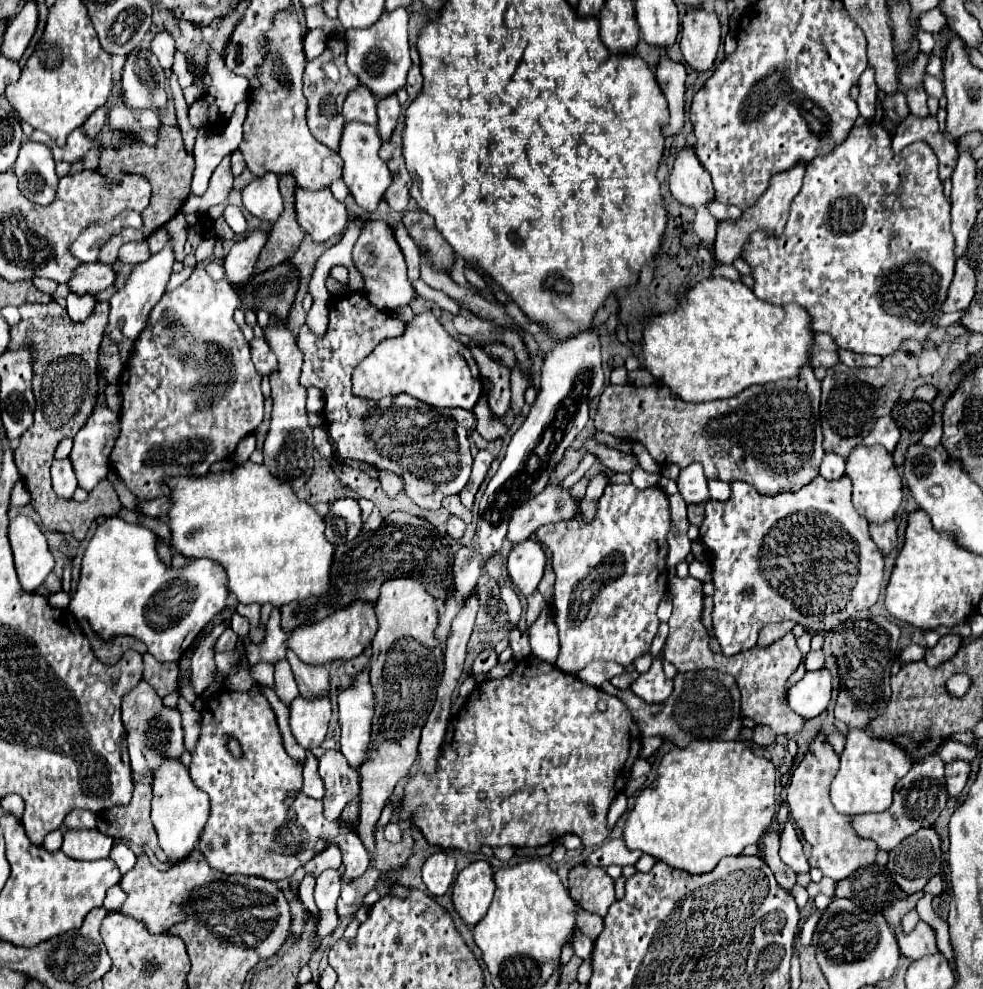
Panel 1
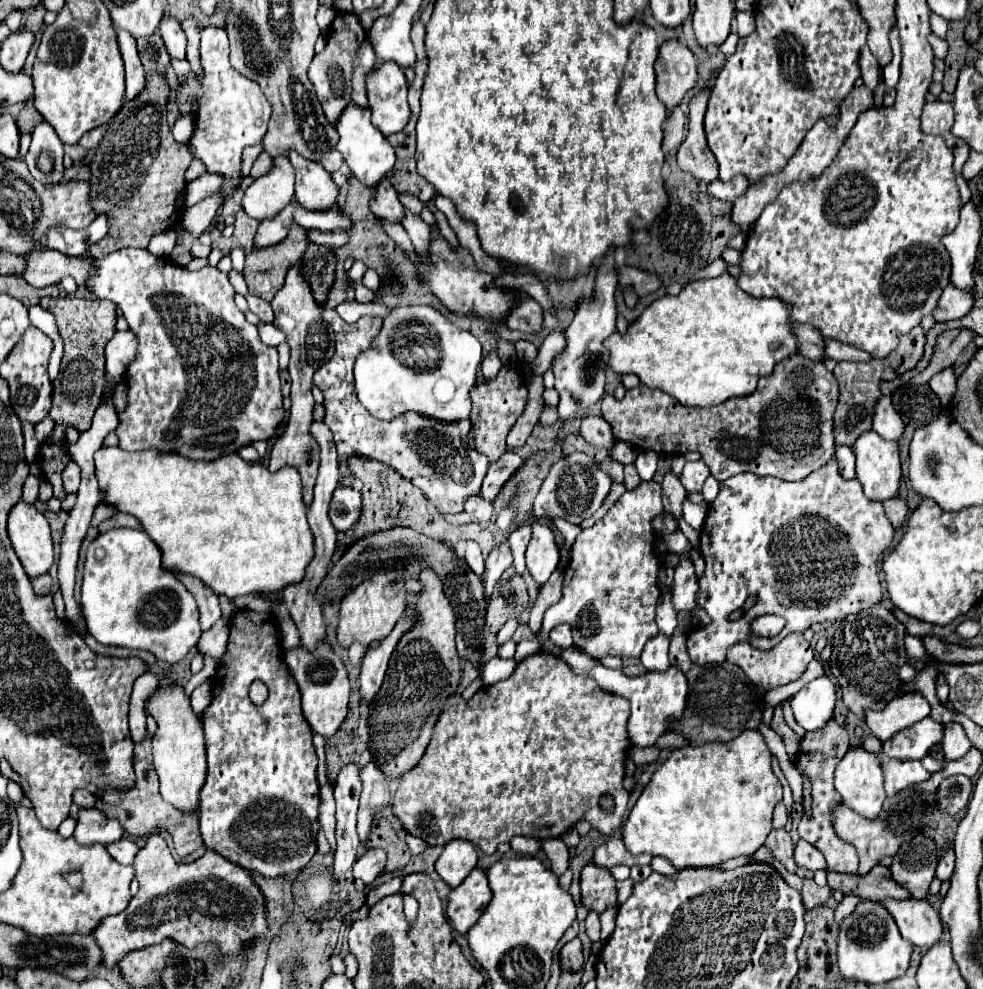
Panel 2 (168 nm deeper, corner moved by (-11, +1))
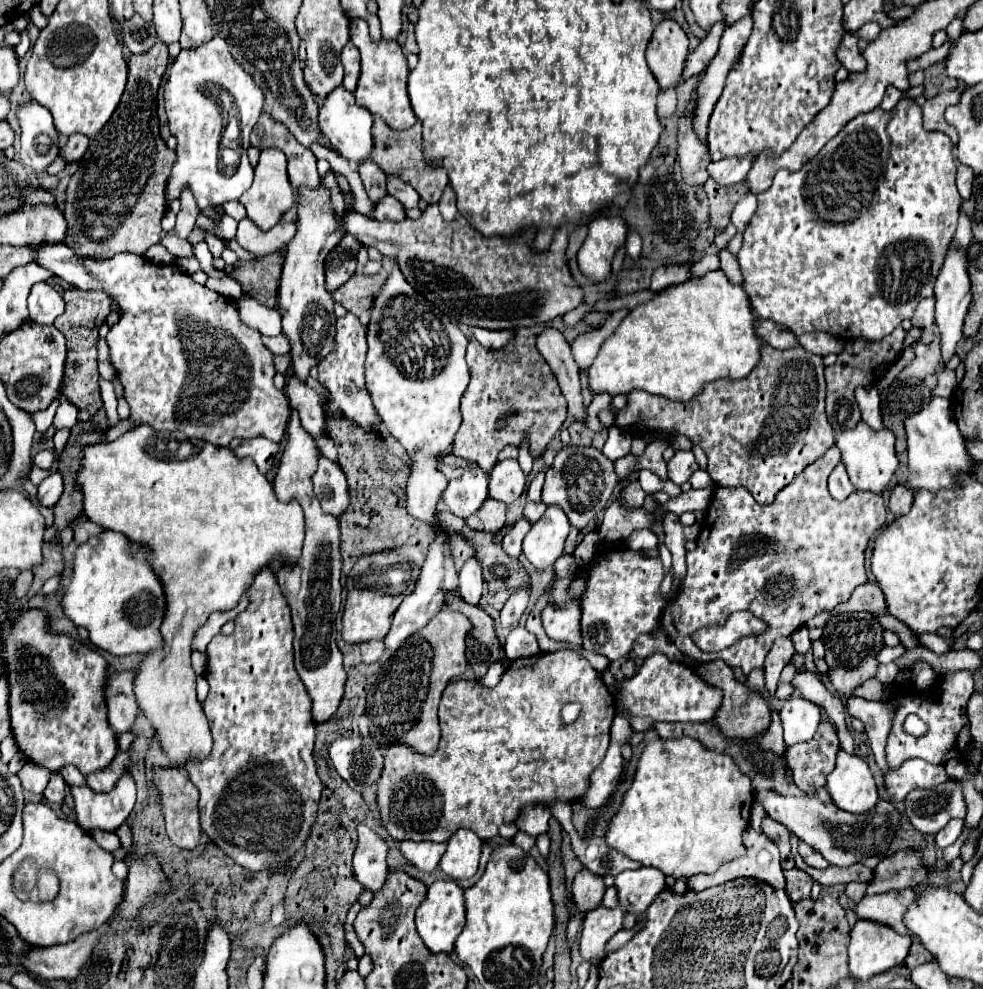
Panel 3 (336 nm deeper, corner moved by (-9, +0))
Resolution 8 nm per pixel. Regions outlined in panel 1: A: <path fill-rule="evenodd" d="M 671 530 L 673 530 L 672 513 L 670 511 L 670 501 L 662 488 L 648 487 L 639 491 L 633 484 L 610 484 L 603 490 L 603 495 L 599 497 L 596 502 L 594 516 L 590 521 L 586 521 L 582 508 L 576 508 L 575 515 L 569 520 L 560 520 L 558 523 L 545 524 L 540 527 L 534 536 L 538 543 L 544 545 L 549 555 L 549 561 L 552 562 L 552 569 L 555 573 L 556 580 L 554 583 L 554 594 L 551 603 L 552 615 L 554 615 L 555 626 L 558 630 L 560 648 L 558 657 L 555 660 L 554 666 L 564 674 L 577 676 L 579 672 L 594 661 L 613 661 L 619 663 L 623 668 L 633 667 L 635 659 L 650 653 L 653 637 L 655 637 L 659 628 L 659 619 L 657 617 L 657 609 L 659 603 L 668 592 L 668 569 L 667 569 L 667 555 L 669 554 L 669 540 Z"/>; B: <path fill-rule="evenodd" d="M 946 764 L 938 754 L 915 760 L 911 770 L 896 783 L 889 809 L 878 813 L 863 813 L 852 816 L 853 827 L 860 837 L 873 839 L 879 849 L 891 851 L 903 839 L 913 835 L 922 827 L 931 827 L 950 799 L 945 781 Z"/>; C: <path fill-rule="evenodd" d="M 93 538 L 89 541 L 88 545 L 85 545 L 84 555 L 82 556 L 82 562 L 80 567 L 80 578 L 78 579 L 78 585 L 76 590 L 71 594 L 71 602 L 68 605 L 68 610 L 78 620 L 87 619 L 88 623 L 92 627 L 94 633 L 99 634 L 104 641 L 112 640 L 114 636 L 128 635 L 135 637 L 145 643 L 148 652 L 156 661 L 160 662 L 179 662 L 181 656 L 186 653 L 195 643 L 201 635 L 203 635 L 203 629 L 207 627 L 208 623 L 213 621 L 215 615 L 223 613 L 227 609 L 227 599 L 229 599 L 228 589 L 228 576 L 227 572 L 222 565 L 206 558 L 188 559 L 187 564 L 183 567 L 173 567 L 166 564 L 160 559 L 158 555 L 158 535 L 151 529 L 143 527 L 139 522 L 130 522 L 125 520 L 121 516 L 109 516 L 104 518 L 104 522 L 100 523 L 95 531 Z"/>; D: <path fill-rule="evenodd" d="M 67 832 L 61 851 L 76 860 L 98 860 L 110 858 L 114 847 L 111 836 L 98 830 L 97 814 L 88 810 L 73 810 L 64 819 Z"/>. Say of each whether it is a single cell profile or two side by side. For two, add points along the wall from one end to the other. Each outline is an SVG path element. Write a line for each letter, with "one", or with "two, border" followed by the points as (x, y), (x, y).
A: one
B: one
C: one
D: two, border (97, 828), (83, 829), (69, 830)

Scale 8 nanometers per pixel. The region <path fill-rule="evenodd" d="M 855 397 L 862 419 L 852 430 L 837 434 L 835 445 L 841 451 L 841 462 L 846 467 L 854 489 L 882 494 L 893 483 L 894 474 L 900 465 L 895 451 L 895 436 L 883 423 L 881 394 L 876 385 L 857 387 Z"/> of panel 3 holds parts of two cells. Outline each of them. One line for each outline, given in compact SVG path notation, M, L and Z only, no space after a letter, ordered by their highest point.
M876 385L857 387L855 397L861 411L861 420L875 431L885 429L882 420L881 394L879 394Z
M860 420L852 430L837 434L835 445L841 451L841 462L846 467L854 489L882 494L893 483L900 461L895 451L895 436L892 431L887 428L875 431Z

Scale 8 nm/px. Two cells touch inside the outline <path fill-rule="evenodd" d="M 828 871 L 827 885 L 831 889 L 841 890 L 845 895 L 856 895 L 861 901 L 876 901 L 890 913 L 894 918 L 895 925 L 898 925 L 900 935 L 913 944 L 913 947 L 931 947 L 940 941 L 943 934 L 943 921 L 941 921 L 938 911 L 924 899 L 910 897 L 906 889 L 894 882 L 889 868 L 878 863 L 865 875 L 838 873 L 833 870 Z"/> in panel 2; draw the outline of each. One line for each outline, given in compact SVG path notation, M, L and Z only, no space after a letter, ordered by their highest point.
M878 863L865 875L828 871L827 885L831 889L841 890L845 895L856 895L861 901L871 900L880 903L885 898L905 899L910 894L894 882L889 868Z
M885 898L880 904L894 918L900 935L913 944L913 947L931 947L940 941L943 934L943 921L938 911L924 899Z

